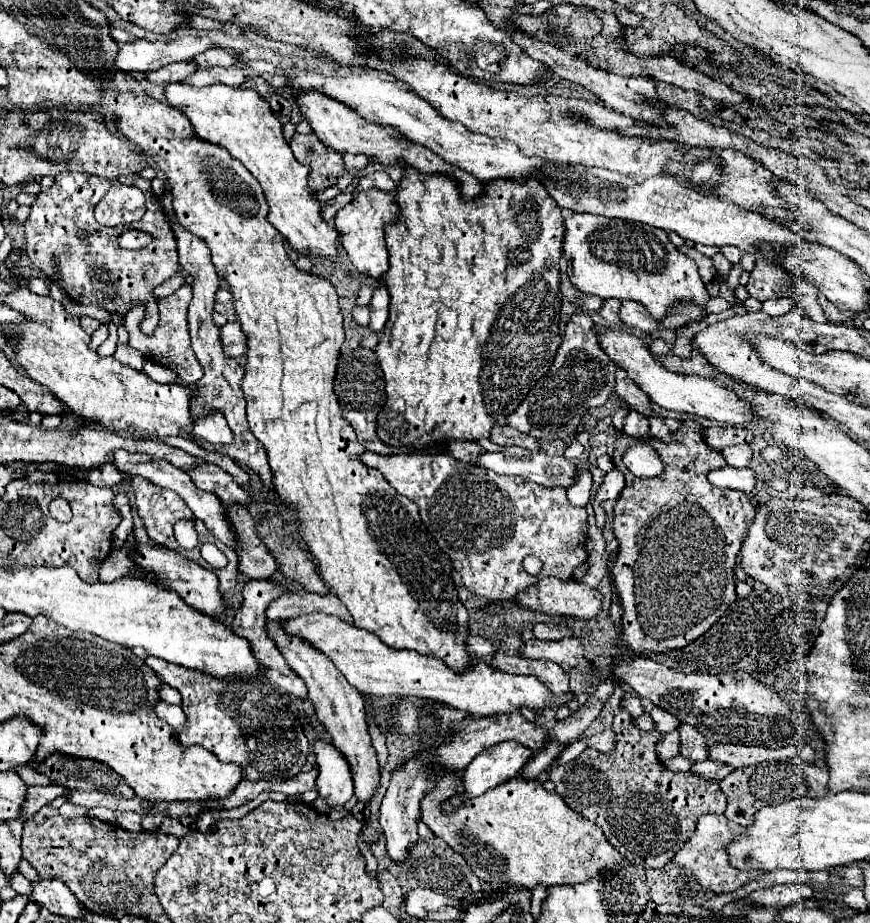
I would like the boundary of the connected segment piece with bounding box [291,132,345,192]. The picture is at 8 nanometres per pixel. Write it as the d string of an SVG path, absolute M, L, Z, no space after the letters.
M313 132L311 134L297 134L291 140L291 150L297 162L311 166L309 174L309 188L321 192L331 186L331 180L337 180L343 172L343 158L339 152L327 148Z

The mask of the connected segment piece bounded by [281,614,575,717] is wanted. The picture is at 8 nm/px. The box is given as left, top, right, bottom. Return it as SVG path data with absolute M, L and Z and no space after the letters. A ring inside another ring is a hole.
M303 614L299 618L287 618L281 622L281 626L285 634L303 638L315 650L329 656L331 662L337 666L337 670L349 680L351 686L359 690L363 698L365 696L379 696L379 698L415 696L415 698L437 700L479 717L519 712L521 706L541 712L543 708L569 702L575 698L569 694L549 696L549 690L537 678L499 672L493 666L485 666L483 662L471 664L463 674L457 674L439 658L421 656L419 652L411 652L411 650L395 650L395 648L391 650L389 646L379 642L375 634L345 624L343 620L327 614Z

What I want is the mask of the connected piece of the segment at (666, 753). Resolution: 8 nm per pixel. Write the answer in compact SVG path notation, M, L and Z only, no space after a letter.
M677 730L663 736L663 740L657 744L657 754L661 760L677 756Z

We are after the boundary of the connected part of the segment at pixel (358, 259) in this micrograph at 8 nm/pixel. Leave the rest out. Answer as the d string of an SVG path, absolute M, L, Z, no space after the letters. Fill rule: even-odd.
M367 190L355 196L351 204L341 208L335 214L335 228L341 234L341 244L353 262L353 266L371 278L381 278L389 268L389 254L385 250L385 224L393 222L399 216L399 206L395 202L395 196L381 190Z

